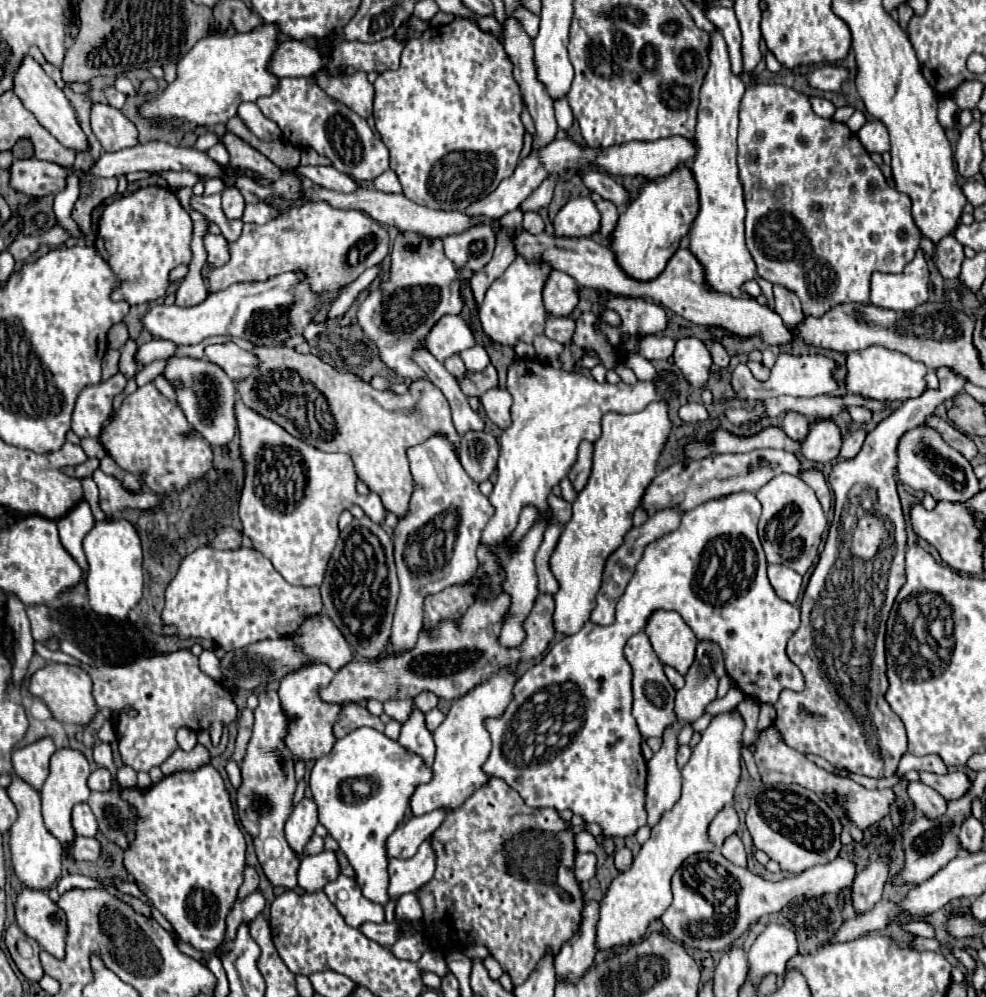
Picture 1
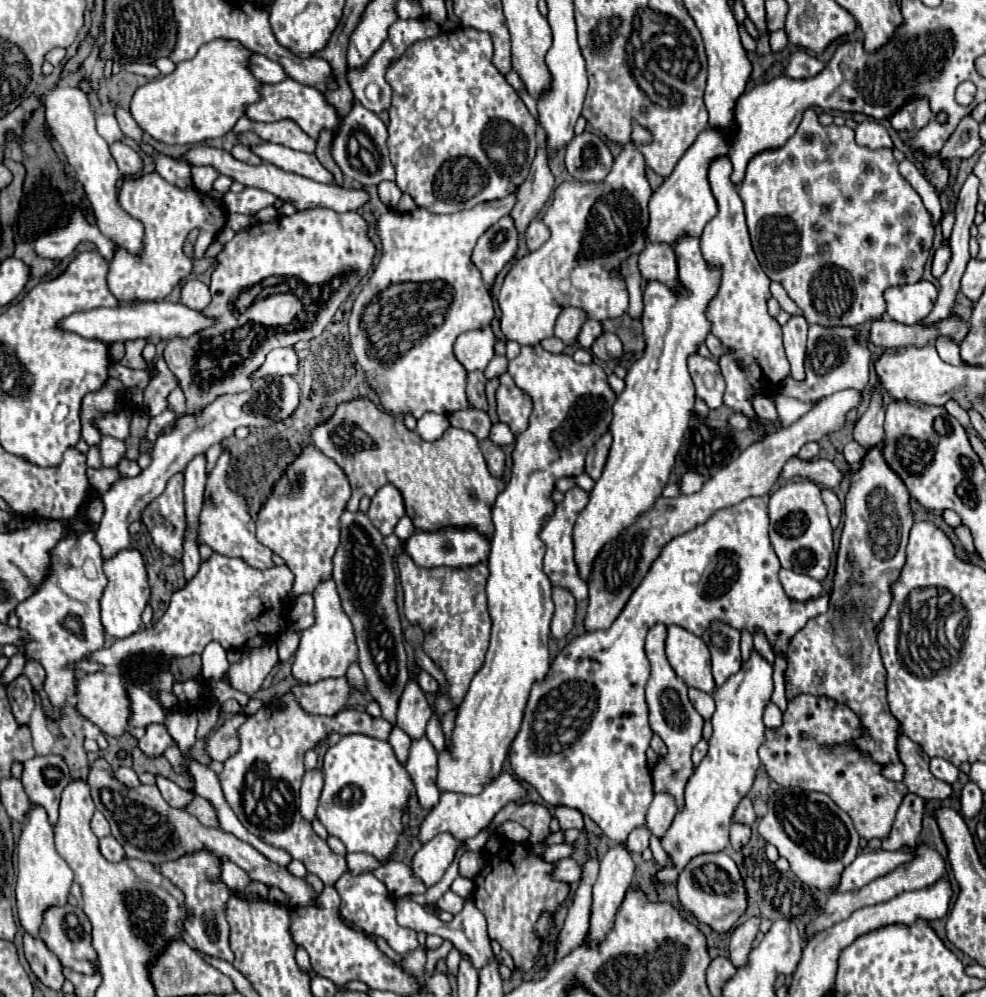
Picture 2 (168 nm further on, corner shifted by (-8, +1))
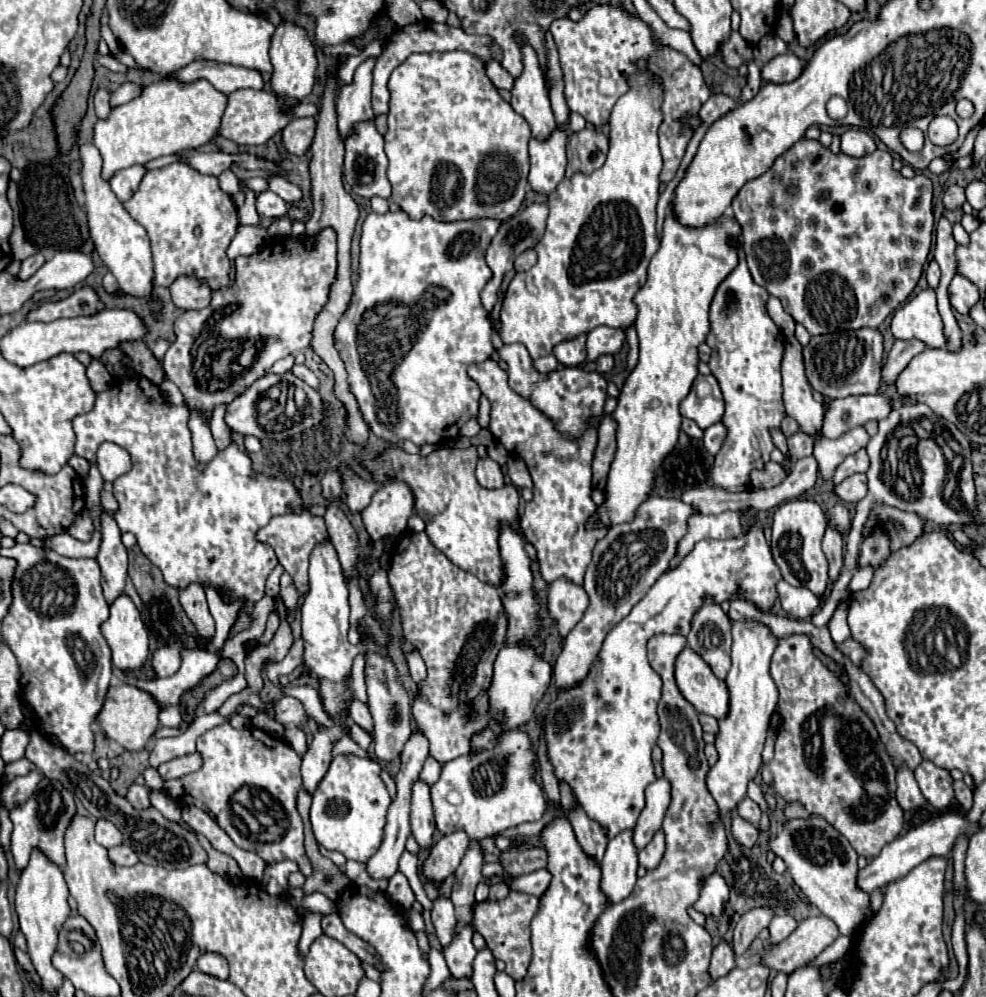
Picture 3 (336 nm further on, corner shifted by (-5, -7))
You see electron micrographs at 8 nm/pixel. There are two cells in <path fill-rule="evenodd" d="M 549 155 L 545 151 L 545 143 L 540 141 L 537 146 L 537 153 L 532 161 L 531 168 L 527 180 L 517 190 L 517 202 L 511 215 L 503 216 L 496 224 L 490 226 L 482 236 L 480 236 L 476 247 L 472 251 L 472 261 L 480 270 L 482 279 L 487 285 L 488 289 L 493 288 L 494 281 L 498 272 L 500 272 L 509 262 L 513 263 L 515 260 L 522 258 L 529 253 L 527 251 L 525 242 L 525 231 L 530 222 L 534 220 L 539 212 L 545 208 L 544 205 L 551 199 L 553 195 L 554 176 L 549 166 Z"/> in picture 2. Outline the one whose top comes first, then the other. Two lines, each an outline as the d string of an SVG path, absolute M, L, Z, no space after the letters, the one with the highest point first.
M540 141L528 178L518 188L516 193L517 202L511 211L511 216L519 230L519 250L517 250L515 256L516 260L529 253L525 242L527 226L538 217L539 212L545 208L544 205L553 195L555 178L548 162L549 155L545 151L545 143Z
M511 215L503 216L480 236L472 251L472 261L480 270L488 289L509 262L515 262L519 250L519 230Z

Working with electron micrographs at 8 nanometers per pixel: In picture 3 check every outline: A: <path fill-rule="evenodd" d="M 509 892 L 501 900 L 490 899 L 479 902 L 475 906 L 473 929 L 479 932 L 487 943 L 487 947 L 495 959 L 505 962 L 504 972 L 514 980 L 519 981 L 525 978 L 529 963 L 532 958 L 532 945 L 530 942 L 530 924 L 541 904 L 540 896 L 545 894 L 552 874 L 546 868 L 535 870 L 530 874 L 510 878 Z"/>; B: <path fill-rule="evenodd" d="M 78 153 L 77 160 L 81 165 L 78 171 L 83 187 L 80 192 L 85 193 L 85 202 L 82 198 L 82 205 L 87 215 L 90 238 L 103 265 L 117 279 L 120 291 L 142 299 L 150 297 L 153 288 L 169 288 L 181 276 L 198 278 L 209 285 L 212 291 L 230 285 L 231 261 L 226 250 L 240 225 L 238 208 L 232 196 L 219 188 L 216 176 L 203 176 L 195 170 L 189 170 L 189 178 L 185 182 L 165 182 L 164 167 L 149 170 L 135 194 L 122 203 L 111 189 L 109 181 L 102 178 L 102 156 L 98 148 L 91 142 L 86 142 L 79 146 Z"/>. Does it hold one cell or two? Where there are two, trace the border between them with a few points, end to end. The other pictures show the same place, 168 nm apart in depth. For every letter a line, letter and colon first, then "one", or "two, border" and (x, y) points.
A: two, border (510, 889), (516, 889), (539, 897)
B: two, border (123, 203), (124, 209), (144, 228), (148, 236), (153, 269), (151, 285), (153, 287)

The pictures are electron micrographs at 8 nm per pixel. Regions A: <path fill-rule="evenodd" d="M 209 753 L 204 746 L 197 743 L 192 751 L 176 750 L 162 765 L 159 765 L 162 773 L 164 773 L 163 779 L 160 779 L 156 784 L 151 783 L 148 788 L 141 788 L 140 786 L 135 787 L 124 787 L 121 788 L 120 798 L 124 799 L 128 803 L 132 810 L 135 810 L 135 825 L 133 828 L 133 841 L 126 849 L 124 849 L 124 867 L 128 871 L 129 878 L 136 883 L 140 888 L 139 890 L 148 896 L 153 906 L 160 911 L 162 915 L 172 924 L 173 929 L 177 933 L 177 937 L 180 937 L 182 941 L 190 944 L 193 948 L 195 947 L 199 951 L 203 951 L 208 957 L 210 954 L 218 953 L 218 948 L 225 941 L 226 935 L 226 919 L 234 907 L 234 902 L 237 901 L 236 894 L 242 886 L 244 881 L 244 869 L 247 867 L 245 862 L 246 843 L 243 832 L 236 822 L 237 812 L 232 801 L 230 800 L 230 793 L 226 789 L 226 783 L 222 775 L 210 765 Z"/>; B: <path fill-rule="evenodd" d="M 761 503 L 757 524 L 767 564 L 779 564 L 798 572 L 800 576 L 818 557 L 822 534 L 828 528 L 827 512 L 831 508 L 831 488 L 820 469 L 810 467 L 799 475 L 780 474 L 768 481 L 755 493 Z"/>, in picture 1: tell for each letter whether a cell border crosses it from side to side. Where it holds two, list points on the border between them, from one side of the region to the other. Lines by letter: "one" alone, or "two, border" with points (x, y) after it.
A: two, border (208, 761), (206, 764), (202, 764), (192, 770), (180, 770), (165, 775)
B: two, border (799, 475), (813, 491), (821, 508), (826, 512)

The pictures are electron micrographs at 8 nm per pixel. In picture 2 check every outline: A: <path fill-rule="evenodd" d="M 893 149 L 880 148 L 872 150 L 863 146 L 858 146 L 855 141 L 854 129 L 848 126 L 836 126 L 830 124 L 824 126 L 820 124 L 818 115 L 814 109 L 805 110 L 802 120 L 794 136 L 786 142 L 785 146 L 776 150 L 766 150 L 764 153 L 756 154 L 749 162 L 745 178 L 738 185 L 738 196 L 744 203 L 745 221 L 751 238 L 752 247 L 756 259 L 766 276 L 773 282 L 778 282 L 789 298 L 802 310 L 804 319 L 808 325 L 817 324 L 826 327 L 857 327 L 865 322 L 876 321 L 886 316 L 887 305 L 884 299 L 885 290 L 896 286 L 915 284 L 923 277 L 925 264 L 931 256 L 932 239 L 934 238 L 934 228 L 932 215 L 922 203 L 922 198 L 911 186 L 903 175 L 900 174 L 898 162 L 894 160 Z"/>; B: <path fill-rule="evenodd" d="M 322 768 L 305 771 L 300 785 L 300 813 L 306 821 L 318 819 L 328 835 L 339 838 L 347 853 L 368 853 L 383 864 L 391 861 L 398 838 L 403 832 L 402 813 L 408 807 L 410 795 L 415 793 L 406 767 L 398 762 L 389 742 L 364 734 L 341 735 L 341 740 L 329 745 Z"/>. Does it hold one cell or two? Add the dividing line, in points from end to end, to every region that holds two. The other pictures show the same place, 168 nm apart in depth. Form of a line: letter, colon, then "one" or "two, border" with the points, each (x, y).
A: one
B: two, border (321, 768), (323, 776), (322, 789), (317, 801), (315, 818)

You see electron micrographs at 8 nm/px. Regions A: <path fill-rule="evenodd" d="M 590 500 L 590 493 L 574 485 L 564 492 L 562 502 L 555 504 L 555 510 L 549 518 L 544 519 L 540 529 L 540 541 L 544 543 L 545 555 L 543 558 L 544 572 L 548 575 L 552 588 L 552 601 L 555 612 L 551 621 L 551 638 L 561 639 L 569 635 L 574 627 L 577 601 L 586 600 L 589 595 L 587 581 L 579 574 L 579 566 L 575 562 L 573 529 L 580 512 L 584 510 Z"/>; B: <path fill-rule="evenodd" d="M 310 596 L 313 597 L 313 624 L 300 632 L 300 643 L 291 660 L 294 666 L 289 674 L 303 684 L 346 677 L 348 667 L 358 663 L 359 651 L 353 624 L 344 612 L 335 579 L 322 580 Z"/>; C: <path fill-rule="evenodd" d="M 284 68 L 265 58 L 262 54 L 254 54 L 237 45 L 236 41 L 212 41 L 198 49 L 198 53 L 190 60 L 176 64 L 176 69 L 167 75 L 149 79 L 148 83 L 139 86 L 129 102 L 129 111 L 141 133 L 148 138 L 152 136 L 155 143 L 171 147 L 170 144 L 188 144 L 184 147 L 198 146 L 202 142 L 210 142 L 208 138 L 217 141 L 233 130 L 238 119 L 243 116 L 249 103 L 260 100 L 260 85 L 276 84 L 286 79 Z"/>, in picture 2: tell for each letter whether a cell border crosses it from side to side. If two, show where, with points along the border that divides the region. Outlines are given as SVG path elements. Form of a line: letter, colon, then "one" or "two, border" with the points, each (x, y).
A: two, border (553, 586), (565, 587), (577, 600)
B: one
C: two, border (252, 54), (245, 60), (245, 67), (261, 82)

